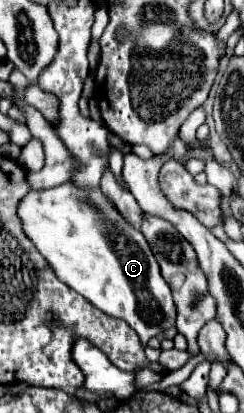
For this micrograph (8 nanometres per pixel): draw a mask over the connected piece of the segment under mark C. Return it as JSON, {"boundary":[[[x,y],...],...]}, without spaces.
{"boundary":[[[63,183],[63,185],[53,187],[53,189],[31,191],[31,193],[27,193],[27,195],[21,199],[21,203],[19,203],[19,217],[21,217],[21,221],[23,221],[23,229],[25,229],[27,237],[35,243],[35,247],[39,249],[39,253],[41,253],[41,255],[47,259],[47,263],[53,267],[55,275],[57,275],[63,283],[67,283],[71,289],[75,289],[77,293],[81,293],[81,295],[83,295],[89,303],[93,303],[97,309],[105,311],[105,313],[111,315],[111,317],[123,319],[123,321],[139,335],[139,341],[141,341],[143,347],[147,347],[147,341],[149,341],[151,337],[159,337],[163,331],[175,327],[175,315],[177,315],[177,311],[175,311],[175,303],[173,303],[173,297],[171,297],[171,289],[169,289],[169,285],[165,283],[165,279],[161,277],[159,265],[157,265],[157,261],[155,261],[155,257],[153,257],[153,253],[151,253],[151,249],[149,249],[149,245],[147,245],[147,239],[143,237],[143,233],[141,233],[139,229],[135,229],[131,223],[127,223],[127,219],[123,219],[123,215],[119,215],[119,211],[115,211],[115,207],[111,207],[111,199],[107,201],[107,197],[103,195],[103,191],[101,191],[99,187],[75,187],[75,183]]]}

